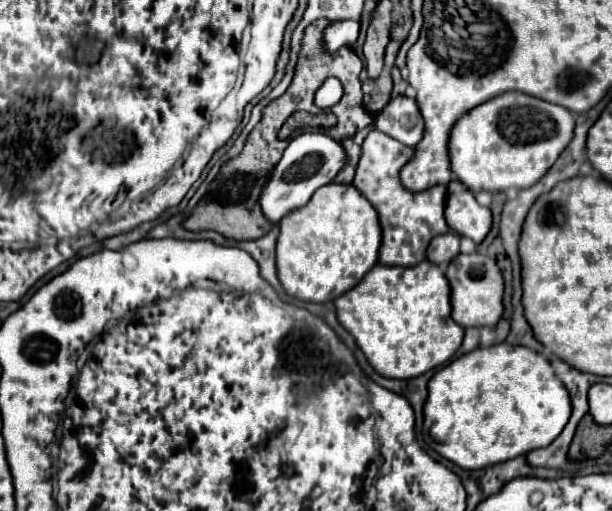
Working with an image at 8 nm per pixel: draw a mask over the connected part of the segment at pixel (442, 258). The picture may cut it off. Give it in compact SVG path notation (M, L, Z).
M449 231L435 237L427 247L427 261L435 265L447 265L455 255L459 255L459 235Z

